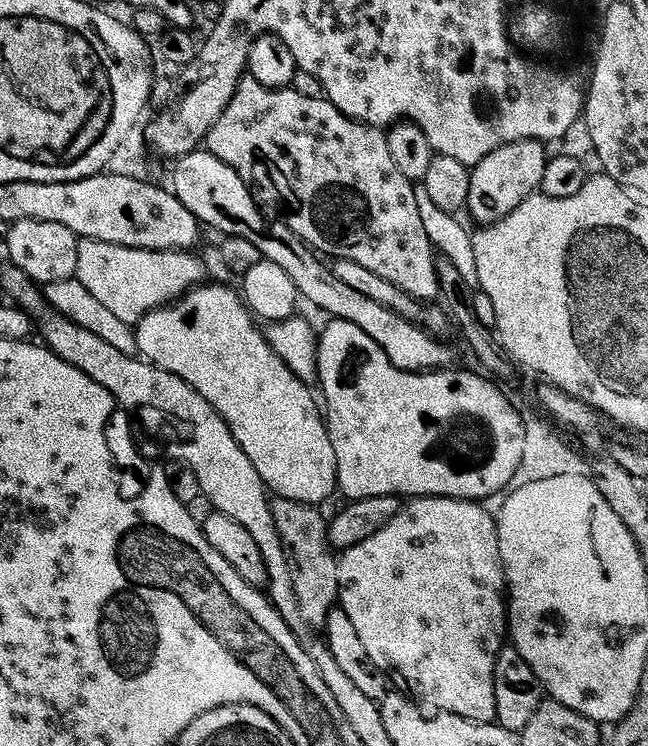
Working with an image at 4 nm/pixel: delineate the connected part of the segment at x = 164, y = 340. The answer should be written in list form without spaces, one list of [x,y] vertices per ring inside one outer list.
[[[204,282],[185,292],[180,299],[173,300],[172,303],[166,304],[162,308],[155,308],[153,312],[146,313],[141,320],[136,321],[134,325],[136,350],[147,363],[156,364],[162,370],[166,370],[170,374],[174,374],[178,378],[185,380],[191,388],[198,390],[198,394],[202,394],[202,398],[206,398],[206,402],[210,402],[210,406],[228,424],[230,434],[234,434],[234,438],[238,442],[238,446],[242,446],[246,458],[250,458],[250,462],[254,462],[254,470],[258,470],[258,474],[263,478],[264,486],[268,489],[269,493],[281,496],[282,498],[297,500],[302,504],[323,505],[323,500],[331,492],[335,493],[337,491],[334,446],[330,446],[328,425],[325,417],[322,415],[321,409],[318,407],[317,397],[315,400],[312,397],[311,390],[308,389],[311,387],[305,381],[295,376],[286,366],[286,362],[282,362],[282,358],[278,358],[275,350],[268,345],[267,335],[261,329],[259,332],[256,329],[255,323],[257,324],[257,321],[254,319],[252,313],[248,311],[248,305],[244,303],[239,291],[235,287],[229,286],[227,283]]]

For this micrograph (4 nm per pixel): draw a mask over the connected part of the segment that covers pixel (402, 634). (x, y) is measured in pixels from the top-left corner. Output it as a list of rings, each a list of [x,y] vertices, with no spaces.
[[[418,496],[409,499],[407,503],[401,507],[398,514],[394,514],[394,518],[390,518],[390,522],[386,522],[386,526],[382,526],[382,530],[378,530],[372,536],[367,536],[362,542],[358,542],[354,546],[343,549],[339,553],[338,563],[340,566],[340,594],[338,597],[339,607],[344,609],[346,618],[350,618],[350,622],[354,625],[354,631],[358,633],[358,639],[362,641],[362,646],[366,649],[366,654],[370,654],[370,658],[374,662],[374,666],[378,666],[382,670],[393,668],[402,679],[408,684],[413,684],[418,691],[424,695],[424,700],[428,704],[433,704],[433,709],[449,712],[455,716],[461,716],[467,720],[477,720],[483,724],[495,721],[496,719],[496,703],[494,702],[494,666],[496,665],[496,655],[501,650],[506,640],[506,581],[504,578],[504,564],[500,560],[500,551],[498,550],[498,538],[496,537],[496,521],[493,513],[484,509],[483,503],[475,500],[455,500],[453,496]]]

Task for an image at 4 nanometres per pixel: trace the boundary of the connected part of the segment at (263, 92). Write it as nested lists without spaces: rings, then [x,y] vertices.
[[[247,74],[241,76],[238,86],[226,106],[226,110],[222,110],[222,114],[216,119],[214,126],[210,126],[206,141],[207,150],[215,154],[226,166],[232,167],[241,176],[242,182],[249,188],[250,194],[257,202],[272,199],[276,203],[277,210],[280,211],[278,213],[279,219],[284,221],[286,226],[300,240],[303,240],[309,248],[323,254],[325,257],[328,255],[328,258],[358,262],[358,266],[366,266],[366,270],[374,270],[374,274],[378,274],[378,278],[386,278],[386,282],[390,282],[398,290],[410,294],[415,300],[421,302],[435,301],[432,299],[437,299],[438,296],[436,266],[430,258],[428,261],[428,252],[430,253],[432,243],[430,238],[426,238],[426,230],[422,226],[422,217],[418,214],[416,188],[413,181],[406,178],[406,174],[401,174],[398,171],[394,158],[390,158],[387,135],[381,129],[364,124],[361,120],[350,119],[346,114],[342,114],[342,110],[338,110],[338,106],[331,104],[323,95],[307,96],[306,93],[295,92],[294,89],[295,87],[292,86],[286,88],[263,88],[253,76]]]

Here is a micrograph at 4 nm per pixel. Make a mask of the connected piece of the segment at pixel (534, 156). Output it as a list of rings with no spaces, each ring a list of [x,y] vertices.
[[[519,140],[498,146],[486,158],[471,165],[470,194],[466,212],[480,226],[487,226],[510,214],[523,200],[533,195],[542,182],[542,170],[546,159],[545,145],[539,140]]]

